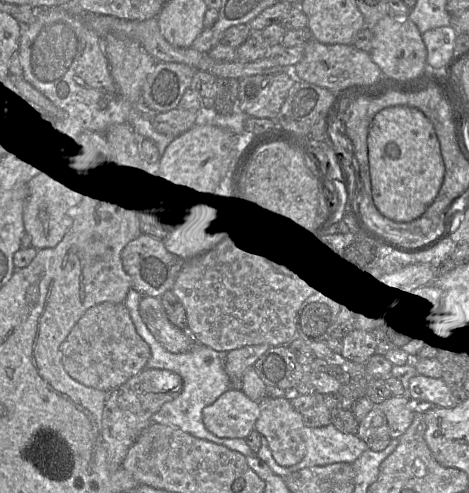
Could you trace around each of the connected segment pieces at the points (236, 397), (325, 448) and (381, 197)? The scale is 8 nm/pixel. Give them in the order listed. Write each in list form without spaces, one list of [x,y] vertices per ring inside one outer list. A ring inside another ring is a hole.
[[[232,386],[203,408],[203,423],[219,437],[245,439],[255,429],[258,402],[250,399],[239,387]]]
[[[332,423],[315,428],[304,426],[301,430],[301,437],[306,446],[306,453],[304,458],[295,465],[287,467],[279,465],[272,456],[267,439],[262,435],[261,447],[256,455],[268,464],[274,474],[284,477],[292,472],[311,466],[323,466],[337,462],[352,464],[363,452],[369,449],[368,445],[357,434],[342,433]]]
[[[393,106],[373,118],[367,137],[373,203],[380,214],[395,222],[419,218],[436,198],[445,167],[431,121],[418,109]]]

